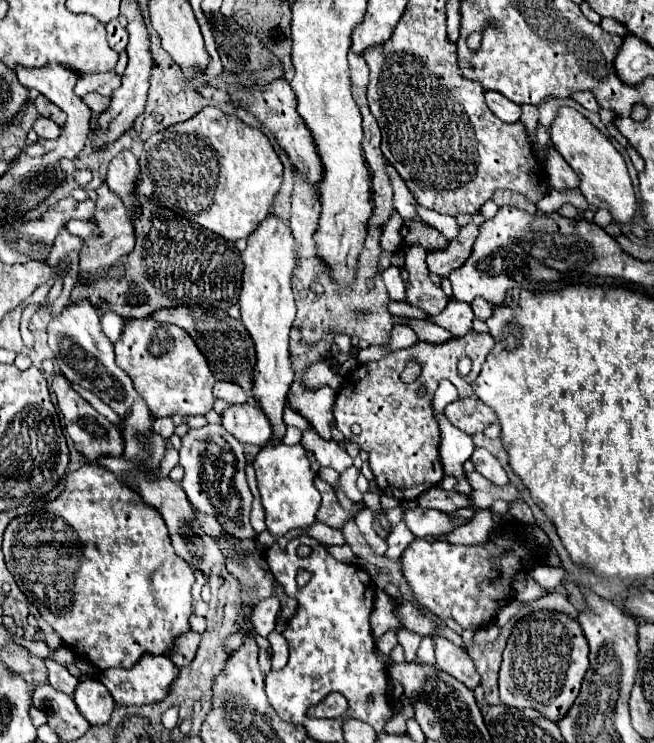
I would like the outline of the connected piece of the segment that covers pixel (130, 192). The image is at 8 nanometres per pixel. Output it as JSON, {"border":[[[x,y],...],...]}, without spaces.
{"border":[[[122,150],[118,156],[112,158],[108,166],[108,176],[104,180],[110,186],[110,190],[120,196],[120,200],[130,212],[138,208],[138,198],[134,196],[136,176],[138,176],[136,156],[130,150]]]}

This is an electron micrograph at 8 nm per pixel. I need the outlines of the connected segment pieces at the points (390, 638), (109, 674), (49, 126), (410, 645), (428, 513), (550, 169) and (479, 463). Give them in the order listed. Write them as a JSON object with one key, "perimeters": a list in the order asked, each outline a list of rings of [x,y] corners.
{"perimeters":[[[[390,630],[390,632],[384,632],[380,638],[376,638],[376,646],[384,652],[384,654],[390,654],[390,650],[398,644],[396,640],[396,632]]],[[[144,654],[138,664],[134,664],[130,670],[124,668],[108,668],[100,674],[100,682],[110,690],[112,698],[116,700],[116,704],[122,706],[144,706],[144,704],[156,704],[160,700],[164,700],[168,686],[176,680],[178,676],[178,668],[170,662],[168,656],[160,656],[160,654]]],[[[38,116],[36,122],[34,122],[34,130],[40,138],[56,138],[60,128],[50,120],[50,118],[44,118],[44,116]]],[[[402,630],[402,632],[398,632],[398,640],[404,646],[404,658],[406,658],[406,662],[414,662],[416,660],[416,650],[420,646],[420,636],[416,632]]],[[[412,508],[412,510],[406,510],[404,522],[416,536],[424,538],[424,536],[446,536],[454,528],[468,524],[470,521],[464,518],[452,518],[450,514],[440,512],[440,510]]],[[[554,146],[548,148],[548,158],[546,158],[546,174],[550,184],[556,190],[572,190],[578,186],[578,176],[576,172],[566,164],[566,160],[558,154]]],[[[476,448],[470,460],[474,462],[476,472],[480,472],[480,474],[482,474],[486,480],[490,480],[492,484],[496,484],[496,486],[508,484],[508,476],[506,476],[502,464],[500,464],[488,450]]]]}

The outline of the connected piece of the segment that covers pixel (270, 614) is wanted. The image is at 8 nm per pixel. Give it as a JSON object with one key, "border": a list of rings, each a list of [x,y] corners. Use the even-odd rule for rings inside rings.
{"border":[[[266,598],[266,600],[258,602],[252,610],[252,616],[250,616],[250,626],[254,628],[254,632],[266,638],[276,626],[278,610],[280,610],[278,598]]]}

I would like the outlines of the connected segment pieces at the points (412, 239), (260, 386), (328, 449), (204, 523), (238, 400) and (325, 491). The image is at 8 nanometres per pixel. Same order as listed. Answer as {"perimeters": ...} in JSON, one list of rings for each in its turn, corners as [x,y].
{"perimeters":[[[[422,218],[406,220],[404,226],[408,228],[408,236],[402,238],[402,248],[422,246],[426,252],[436,252],[436,250],[442,250],[450,244],[448,238],[444,238],[436,228],[428,226]]],[[[270,214],[250,236],[248,246],[242,252],[244,260],[244,276],[242,276],[242,292],[240,292],[240,312],[242,324],[254,340],[256,348],[256,366],[252,378],[252,398],[262,408],[272,424],[272,444],[282,442],[286,434],[286,424],[282,420],[282,412],[288,400],[290,384],[296,374],[290,364],[288,352],[288,332],[296,316],[296,302],[292,294],[292,272],[296,268],[294,260],[294,238],[290,228]]],[[[306,430],[302,436],[302,446],[306,450],[312,450],[320,466],[330,466],[336,472],[344,472],[346,468],[352,466],[352,458],[338,446],[334,440],[322,440],[314,430]]],[[[196,512],[196,514],[198,514],[196,522],[202,526],[202,532],[206,532],[206,536],[212,536],[212,538],[220,538],[222,536],[222,528],[212,516],[206,516],[202,512]]],[[[216,382],[214,396],[226,400],[228,404],[244,404],[248,402],[248,394],[234,382]]],[[[320,476],[314,480],[314,486],[318,488],[318,492],[322,494],[322,502],[320,502],[320,510],[316,514],[316,520],[318,522],[324,522],[326,526],[330,528],[336,528],[336,530],[342,530],[342,526],[348,522],[348,520],[354,520],[358,512],[348,512],[340,506],[338,498],[336,498],[336,492],[334,488],[324,482]]]]}

